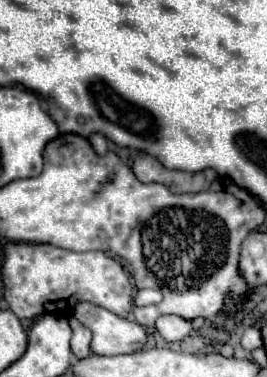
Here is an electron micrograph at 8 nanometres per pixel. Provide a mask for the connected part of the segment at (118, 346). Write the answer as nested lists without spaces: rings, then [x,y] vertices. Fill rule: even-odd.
[[[82,301],[74,309],[74,319],[92,331],[92,353],[96,355],[122,355],[142,351],[148,333],[136,321],[116,317],[108,309]]]

